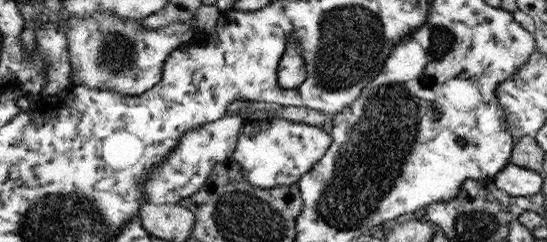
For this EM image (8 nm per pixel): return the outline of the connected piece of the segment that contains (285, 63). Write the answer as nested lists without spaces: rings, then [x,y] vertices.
[[[291,37],[288,52],[280,58],[279,83],[286,89],[295,89],[307,78],[306,64],[301,53],[301,46]]]

